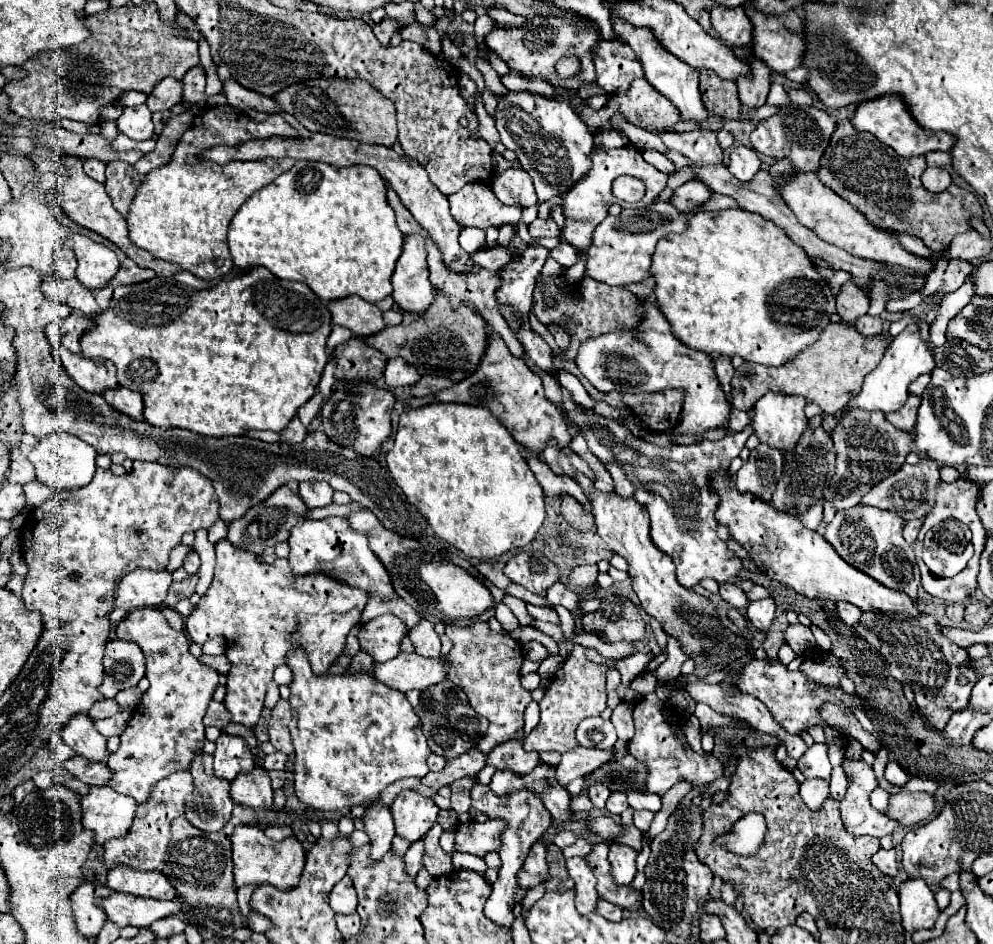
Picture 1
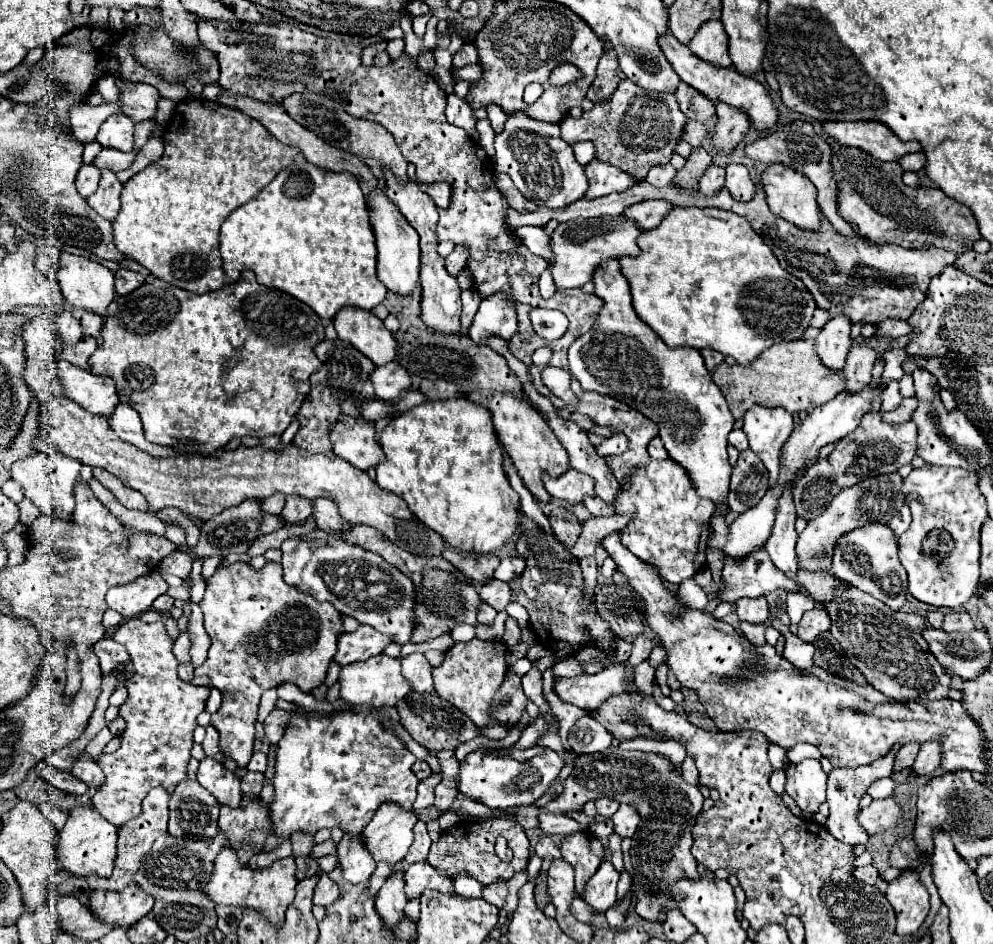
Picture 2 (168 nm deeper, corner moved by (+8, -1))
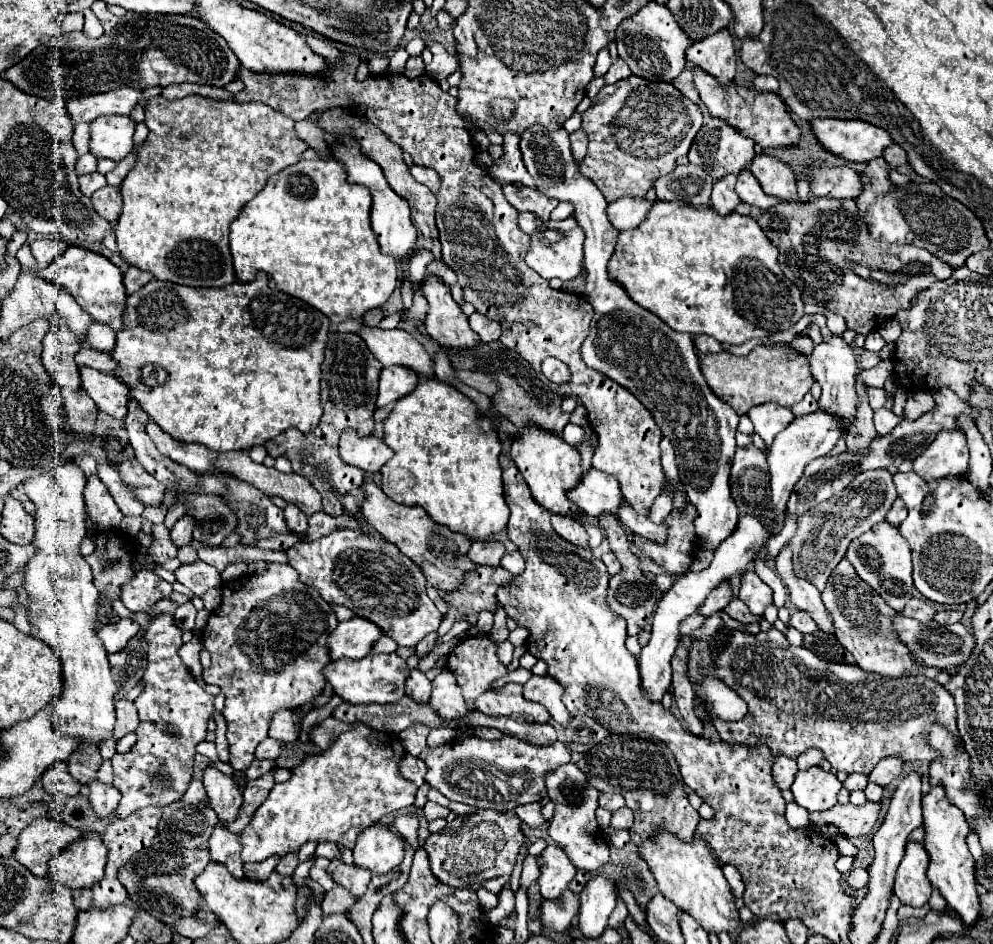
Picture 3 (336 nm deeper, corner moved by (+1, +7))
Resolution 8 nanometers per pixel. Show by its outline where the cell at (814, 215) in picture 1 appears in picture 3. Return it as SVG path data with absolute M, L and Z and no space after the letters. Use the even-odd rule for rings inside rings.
M756 150L750 172L754 172L766 194L778 196L784 202L796 202L796 174L782 160Z

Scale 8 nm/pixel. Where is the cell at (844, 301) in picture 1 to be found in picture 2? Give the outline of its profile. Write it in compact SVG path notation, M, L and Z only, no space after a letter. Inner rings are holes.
M847 316L831 318L817 336L817 354L831 370L845 366L845 356L851 346L851 320Z

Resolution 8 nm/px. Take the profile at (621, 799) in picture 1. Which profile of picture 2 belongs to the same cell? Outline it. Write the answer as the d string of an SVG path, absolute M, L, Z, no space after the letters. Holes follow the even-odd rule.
M601 798L601 800L595 800L595 806L597 806L597 814L601 816L613 816L619 808L619 802L611 800L611 798Z

